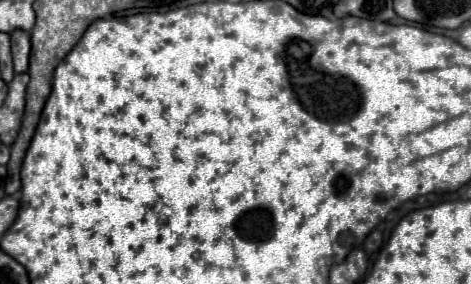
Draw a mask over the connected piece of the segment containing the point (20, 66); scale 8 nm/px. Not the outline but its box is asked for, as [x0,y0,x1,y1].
[12,31,30,73]

